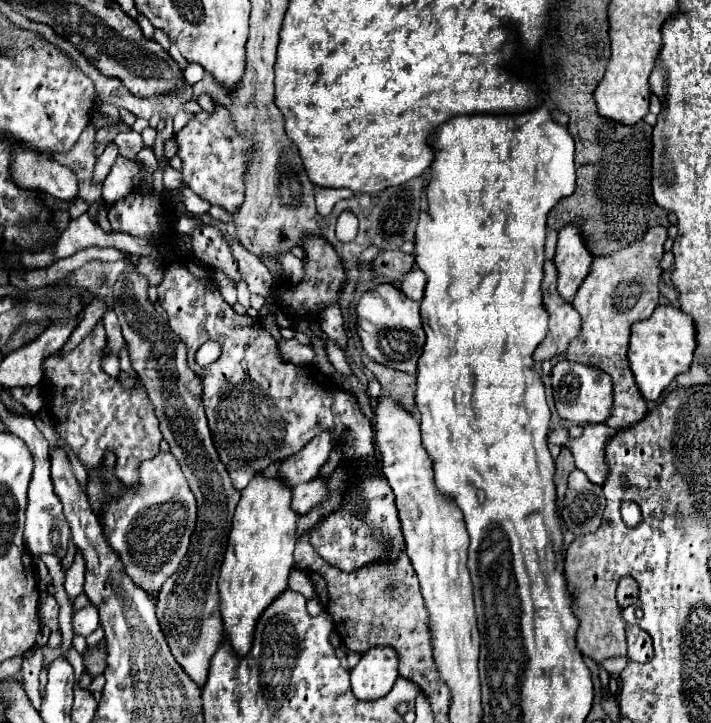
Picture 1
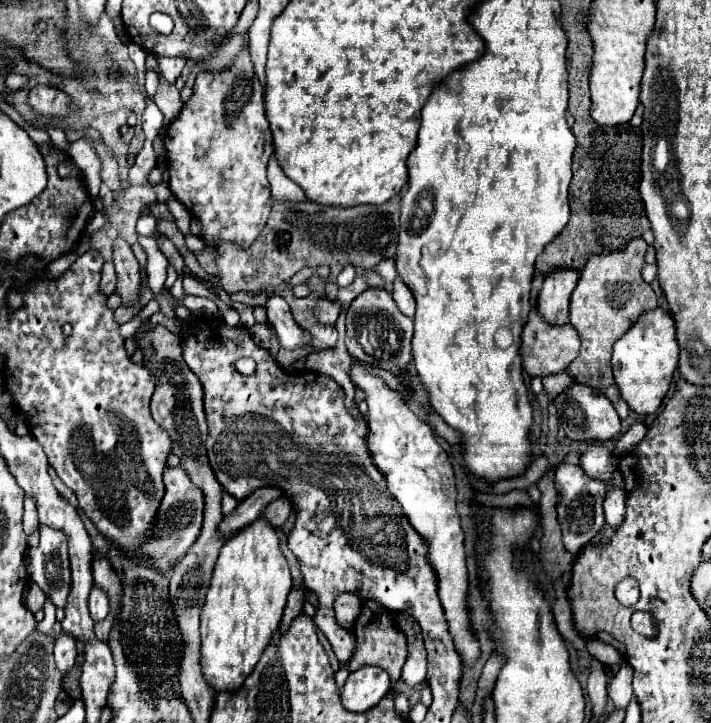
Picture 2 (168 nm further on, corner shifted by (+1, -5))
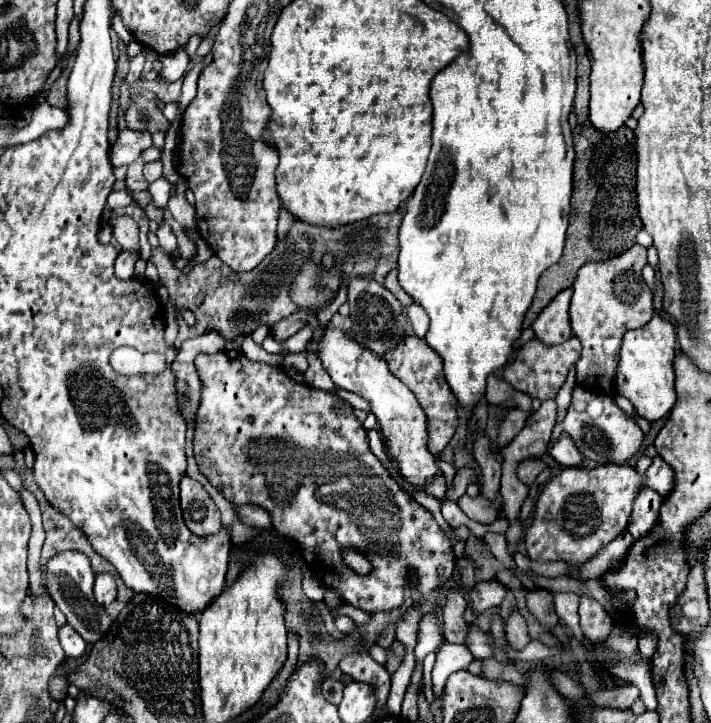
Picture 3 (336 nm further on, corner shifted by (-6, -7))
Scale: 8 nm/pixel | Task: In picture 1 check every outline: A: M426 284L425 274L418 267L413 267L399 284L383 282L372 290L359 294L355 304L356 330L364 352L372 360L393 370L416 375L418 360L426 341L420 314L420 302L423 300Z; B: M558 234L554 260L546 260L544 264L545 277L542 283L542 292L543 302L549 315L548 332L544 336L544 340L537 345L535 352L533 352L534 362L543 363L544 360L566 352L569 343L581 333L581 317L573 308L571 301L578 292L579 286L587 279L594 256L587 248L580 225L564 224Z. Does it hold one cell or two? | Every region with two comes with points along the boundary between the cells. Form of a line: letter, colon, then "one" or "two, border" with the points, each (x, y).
A: two, border (399, 284), (399, 288), (408, 297), (415, 299), (419, 303)
B: two, border (554, 260), (557, 272), (556, 288), (558, 293), (570, 302)

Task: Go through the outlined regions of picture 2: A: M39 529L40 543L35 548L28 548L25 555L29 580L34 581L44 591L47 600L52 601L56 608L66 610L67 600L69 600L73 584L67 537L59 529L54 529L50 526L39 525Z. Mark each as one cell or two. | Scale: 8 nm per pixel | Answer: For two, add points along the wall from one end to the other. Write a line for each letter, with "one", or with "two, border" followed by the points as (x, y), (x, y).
A: one

